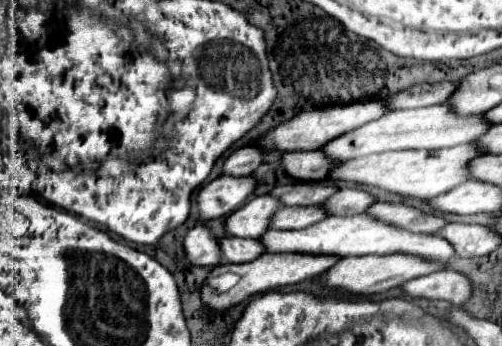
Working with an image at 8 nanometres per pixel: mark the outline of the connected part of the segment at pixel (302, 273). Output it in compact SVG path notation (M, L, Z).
M264 253L260 255L258 259L254 261L248 261L248 263L238 263L238 265L218 265L212 269L212 273L238 273L242 275L240 283L230 289L228 293L222 293L222 295L216 295L206 283L202 285L200 289L200 297L202 297L202 303L206 307L210 307L212 311L226 311L234 305L240 305L244 299L256 295L256 293L266 293L266 291L272 291L272 289L278 289L278 287L286 287L286 285L294 285L294 283L300 283L304 279L312 279L312 277L318 277L320 273L324 273L324 269L330 269L334 263L338 261L338 257L316 257L316 255L296 255L296 253L278 253L278 255L270 255L270 253Z

